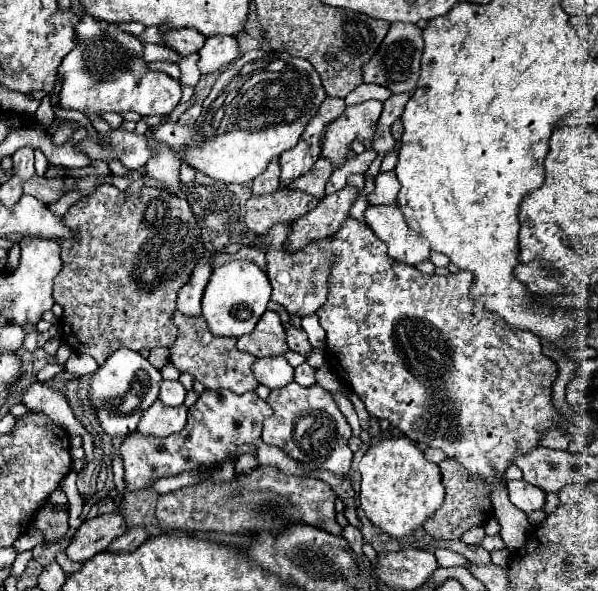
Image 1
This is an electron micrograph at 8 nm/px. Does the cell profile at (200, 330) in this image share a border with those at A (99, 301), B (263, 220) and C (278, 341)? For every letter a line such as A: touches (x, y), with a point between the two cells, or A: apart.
A: touches (174, 329)
B: apart
C: touches (243, 351)

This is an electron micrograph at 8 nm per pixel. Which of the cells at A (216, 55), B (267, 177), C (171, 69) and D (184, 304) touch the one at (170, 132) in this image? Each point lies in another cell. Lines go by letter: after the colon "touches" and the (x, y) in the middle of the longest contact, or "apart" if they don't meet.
A: touches (229, 63)
B: touches (265, 169)
C: apart
D: apart

